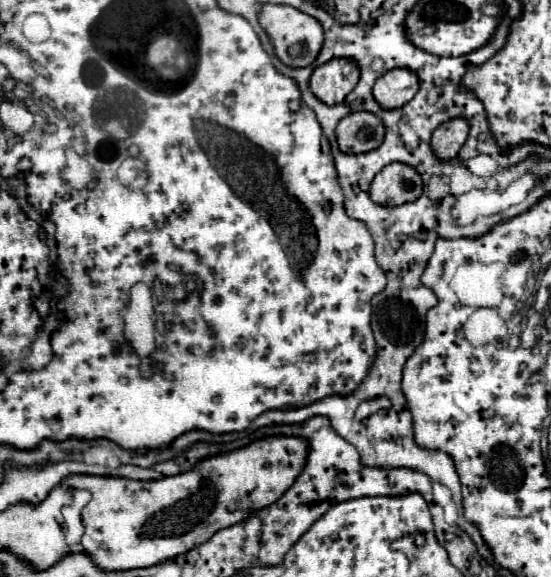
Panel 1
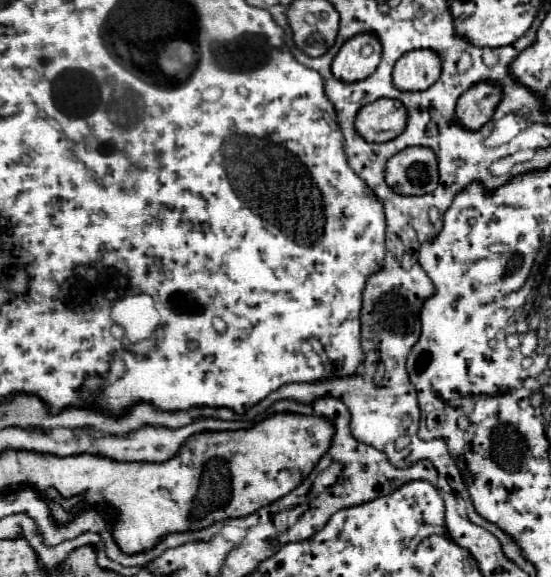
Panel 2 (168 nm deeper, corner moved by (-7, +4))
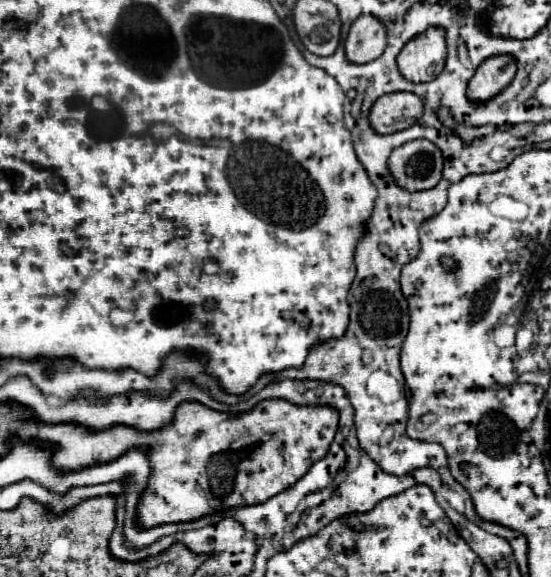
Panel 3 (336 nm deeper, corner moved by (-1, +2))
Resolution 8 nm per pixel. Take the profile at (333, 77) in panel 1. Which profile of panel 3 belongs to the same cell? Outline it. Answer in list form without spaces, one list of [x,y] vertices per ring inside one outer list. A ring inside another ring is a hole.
[[[361,15],[345,41],[347,59],[353,63],[369,63],[377,59],[387,47],[387,29],[373,15]]]

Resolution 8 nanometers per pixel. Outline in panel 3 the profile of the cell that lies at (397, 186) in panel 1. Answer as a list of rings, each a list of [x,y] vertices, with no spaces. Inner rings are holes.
[[[427,139],[407,141],[393,149],[389,171],[395,183],[407,191],[433,189],[441,179],[443,155],[439,147]]]

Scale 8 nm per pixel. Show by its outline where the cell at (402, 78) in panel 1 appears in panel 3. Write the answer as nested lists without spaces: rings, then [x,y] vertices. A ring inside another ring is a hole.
[[[429,27],[413,37],[399,53],[397,65],[409,81],[433,81],[445,67],[447,43],[443,27]]]

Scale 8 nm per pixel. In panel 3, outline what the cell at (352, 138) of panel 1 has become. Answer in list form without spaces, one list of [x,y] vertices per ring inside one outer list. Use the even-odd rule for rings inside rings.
[[[397,91],[383,95],[371,109],[371,125],[377,133],[387,135],[411,127],[423,115],[423,99],[415,93]]]

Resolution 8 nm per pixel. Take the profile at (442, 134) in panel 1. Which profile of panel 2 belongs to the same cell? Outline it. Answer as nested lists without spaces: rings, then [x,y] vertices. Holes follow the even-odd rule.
[[[477,83],[459,97],[455,123],[467,131],[479,131],[487,121],[491,121],[499,99],[501,91],[497,87],[489,83]]]

